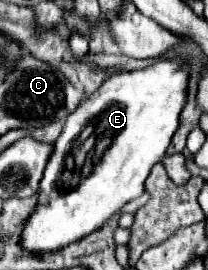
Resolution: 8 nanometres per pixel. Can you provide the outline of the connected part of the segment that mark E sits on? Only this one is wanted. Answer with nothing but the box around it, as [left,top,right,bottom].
[22,56,190,252]

